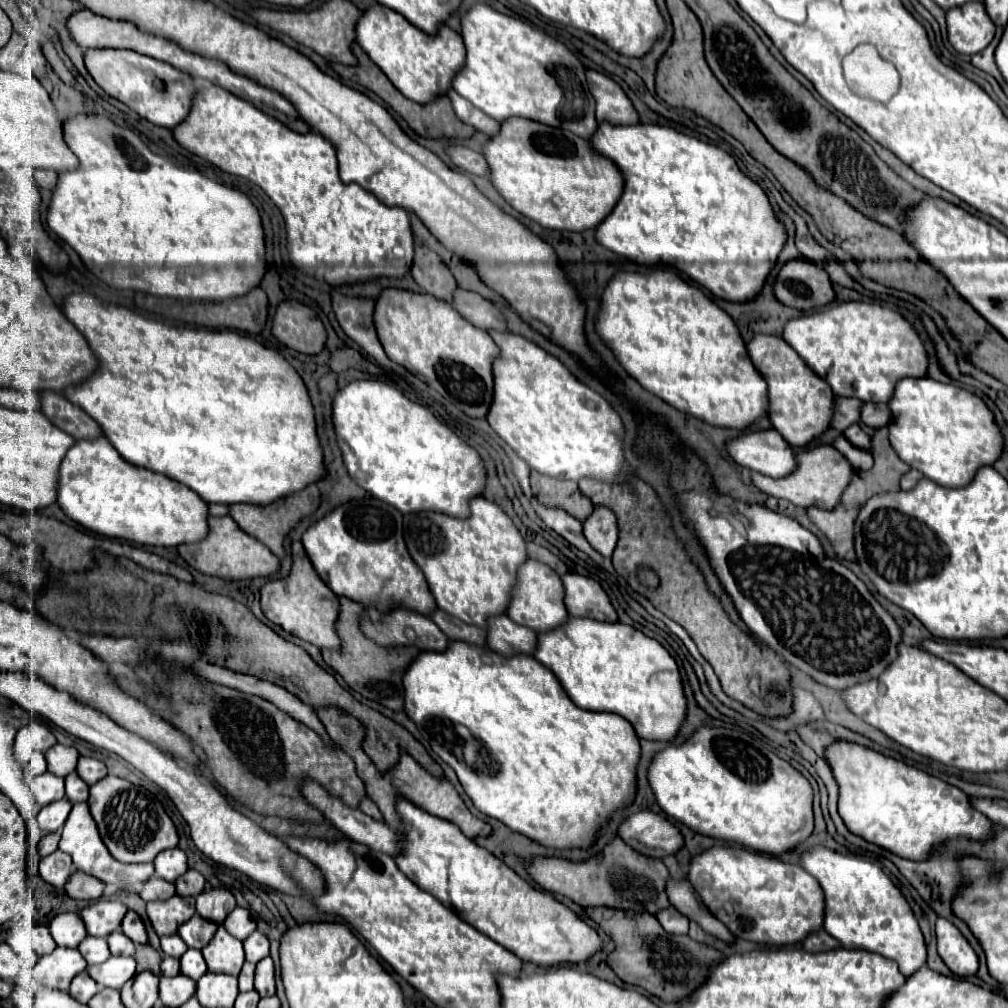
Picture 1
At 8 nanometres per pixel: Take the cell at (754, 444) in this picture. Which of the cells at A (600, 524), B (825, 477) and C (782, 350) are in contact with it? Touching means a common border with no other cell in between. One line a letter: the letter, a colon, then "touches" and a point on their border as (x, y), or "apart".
A: apart
B: touches (782, 476)
C: touches (783, 438)

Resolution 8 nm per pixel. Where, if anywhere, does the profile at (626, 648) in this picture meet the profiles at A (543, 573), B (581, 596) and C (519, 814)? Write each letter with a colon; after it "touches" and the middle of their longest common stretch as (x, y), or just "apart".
A: touches (555, 627)
B: touches (592, 618)
C: touches (580, 706)

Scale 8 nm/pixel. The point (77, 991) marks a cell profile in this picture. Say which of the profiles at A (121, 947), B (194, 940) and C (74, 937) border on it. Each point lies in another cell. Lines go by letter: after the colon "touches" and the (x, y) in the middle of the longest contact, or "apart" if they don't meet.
A: apart
B: apart
C: apart

